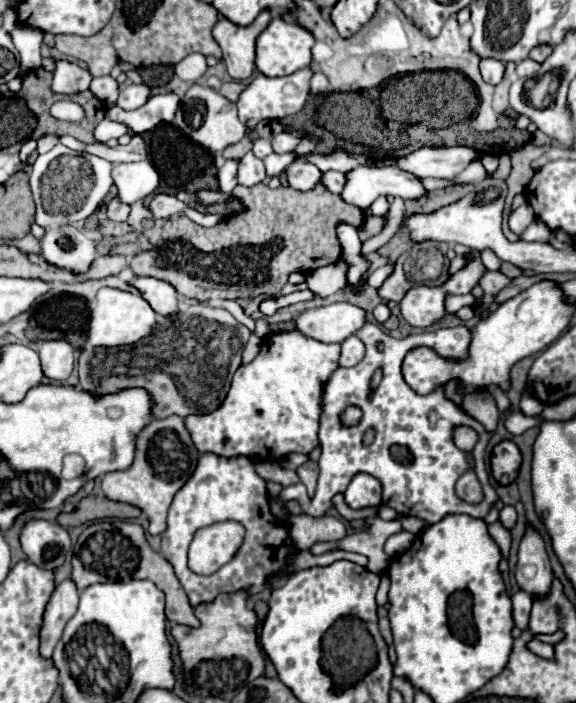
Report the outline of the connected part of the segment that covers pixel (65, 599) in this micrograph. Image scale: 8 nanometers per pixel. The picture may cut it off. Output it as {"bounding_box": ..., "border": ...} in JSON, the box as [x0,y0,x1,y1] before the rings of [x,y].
{"bounding_box":[41,578,79,658],"border":[[[65,578],[55,588],[45,608],[43,628],[41,628],[41,654],[45,658],[51,658],[53,648],[63,634],[63,628],[77,610],[77,604],[79,604],[79,590],[75,588],[75,582],[71,578]]]}

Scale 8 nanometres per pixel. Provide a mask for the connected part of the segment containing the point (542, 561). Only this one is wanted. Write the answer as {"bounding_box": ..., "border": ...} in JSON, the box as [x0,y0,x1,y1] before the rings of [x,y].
{"bounding_box":[515,526,553,600],"border":[[[529,526],[519,546],[519,562],[517,562],[515,578],[519,588],[535,600],[545,598],[551,590],[553,572],[545,552],[543,538]]]}

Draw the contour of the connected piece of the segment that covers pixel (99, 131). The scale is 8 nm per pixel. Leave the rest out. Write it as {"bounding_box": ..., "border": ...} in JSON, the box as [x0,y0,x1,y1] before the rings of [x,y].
{"bounding_box":[93,120,127,144],"border":[[[103,120],[93,132],[95,142],[101,142],[101,144],[105,144],[111,138],[121,138],[123,134],[127,134],[127,126],[119,124],[119,122],[111,122],[111,120]]]}

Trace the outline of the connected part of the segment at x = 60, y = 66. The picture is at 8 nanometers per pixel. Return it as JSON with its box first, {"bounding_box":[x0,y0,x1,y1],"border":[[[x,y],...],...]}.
{"bounding_box":[51,62,93,94],"border":[[[57,62],[51,90],[55,94],[77,94],[77,92],[89,90],[91,80],[93,80],[93,76],[87,70],[79,68],[77,64]]]}

